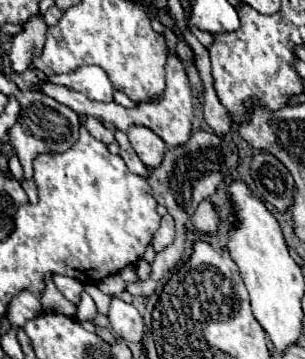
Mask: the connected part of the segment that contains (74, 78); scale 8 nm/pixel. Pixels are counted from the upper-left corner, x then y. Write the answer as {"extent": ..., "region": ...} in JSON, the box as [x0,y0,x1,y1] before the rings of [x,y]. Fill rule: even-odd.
{"extent":[32,65,116,101],"region":[[[86,65],[86,67],[80,67],[72,73],[60,73],[60,75],[46,75],[46,79],[42,81],[36,81],[32,85],[34,91],[40,91],[44,83],[54,83],[54,85],[62,85],[62,87],[68,87],[72,91],[78,91],[78,93],[84,93],[88,99],[92,101],[112,101],[114,97],[114,91],[116,87],[112,85],[112,81],[108,79],[106,71],[98,65]]]}

